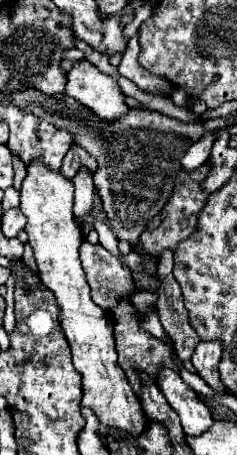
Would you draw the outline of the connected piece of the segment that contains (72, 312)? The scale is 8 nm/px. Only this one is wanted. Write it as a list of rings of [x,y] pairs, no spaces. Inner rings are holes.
[[[30,163],[26,167],[26,177],[20,189],[20,209],[28,217],[26,233],[28,243],[34,249],[34,259],[38,265],[40,281],[54,293],[60,305],[60,325],[66,333],[66,339],[72,349],[72,363],[82,375],[82,405],[94,409],[102,427],[100,437],[104,439],[108,427],[128,431],[138,435],[144,431],[144,411],[138,403],[136,393],[126,381],[124,371],[116,363],[114,331],[110,317],[92,303],[90,287],[86,283],[78,249],[82,245],[82,233],[72,215],[74,205],[74,187],[70,179],[64,179],[60,171],[48,171],[44,163]]]

